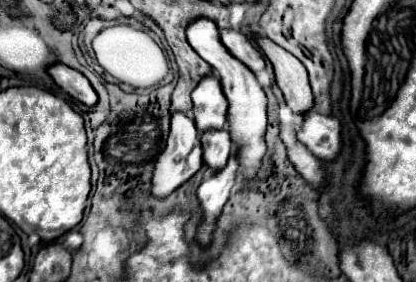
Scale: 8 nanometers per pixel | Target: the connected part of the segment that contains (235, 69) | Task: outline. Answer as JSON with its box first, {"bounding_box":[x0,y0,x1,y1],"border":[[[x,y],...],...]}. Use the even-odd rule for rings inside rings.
{"bounding_box":[186,17,266,183],"border":[[[198,17],[194,19],[188,27],[186,27],[186,37],[188,43],[196,49],[196,53],[218,73],[224,93],[228,97],[230,109],[228,109],[228,119],[230,119],[230,135],[232,141],[238,147],[238,159],[242,165],[242,183],[250,181],[258,167],[260,161],[266,153],[266,143],[264,143],[264,133],[266,133],[266,93],[262,91],[260,83],[256,81],[256,75],[246,69],[246,65],[242,65],[242,61],[238,61],[220,41],[218,37],[218,25],[212,19],[206,17]]]}

